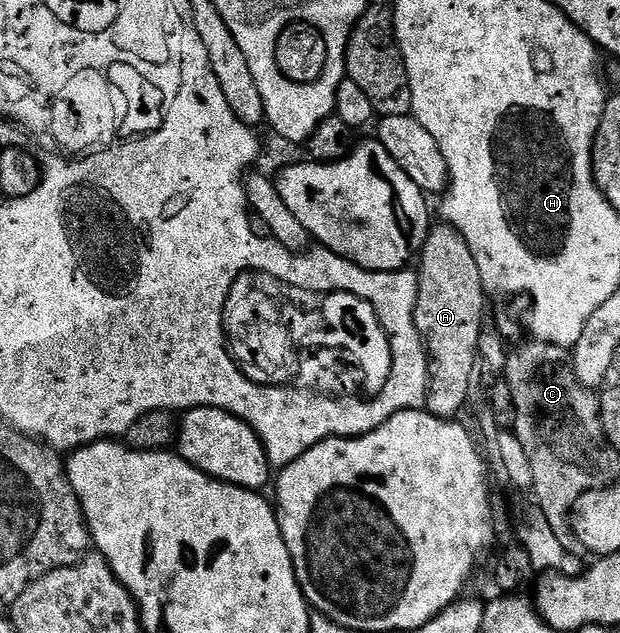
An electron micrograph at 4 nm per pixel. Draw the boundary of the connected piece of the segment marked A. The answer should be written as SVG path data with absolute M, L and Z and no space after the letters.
M440 222L428 233L423 248L418 252L418 275L420 290L416 303L416 325L424 347L428 349L428 402L427 411L444 420L459 417L459 412L468 404L468 395L472 392L472 375L476 372L476 355L480 352L480 335L484 332L484 296L486 289L478 262L462 234L451 224Z

